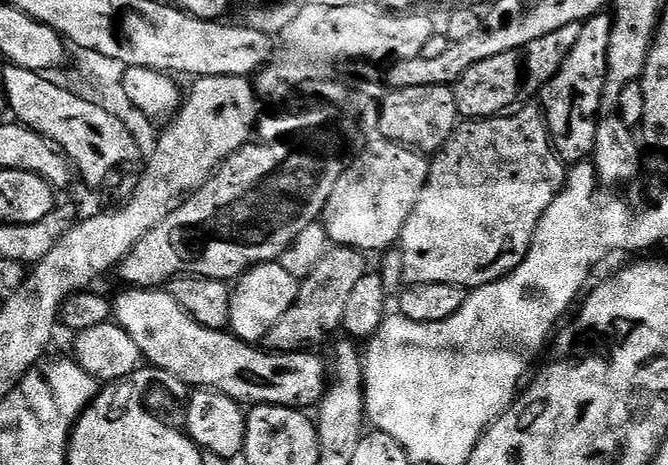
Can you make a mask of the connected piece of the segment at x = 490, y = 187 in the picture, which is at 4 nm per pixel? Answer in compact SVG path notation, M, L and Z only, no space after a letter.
M539 107L527 108L520 110L525 112L461 123L444 147L431 157L428 181L410 218L406 218L398 241L408 284L481 288L509 276L526 258L538 222L566 183L566 165L552 146L543 111Z

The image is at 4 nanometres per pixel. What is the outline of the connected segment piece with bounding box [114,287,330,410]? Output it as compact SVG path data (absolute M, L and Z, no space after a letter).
M129 288L123 289L124 293L114 300L114 320L115 323L121 324L126 330L126 334L130 334L130 338L134 338L134 343L138 346L141 357L151 367L161 368L164 372L169 372L173 378L182 381L182 383L191 386L196 390L211 390L214 392L221 392L230 398L234 398L242 406L255 406L258 404L273 404L274 406L286 406L287 408L299 408L301 410L308 410L319 405L320 401L324 399L324 391L326 389L326 381L330 376L330 368L324 360L315 351L309 350L306 352L270 352L263 347L257 346L255 343L248 343L240 340L239 337L233 335L231 331L225 330L219 332L218 330L210 330L206 326L202 326L198 322L194 322L194 318L190 318L190 314L186 314L186 310L182 310L182 306L178 306L178 302L166 290L160 288Z

